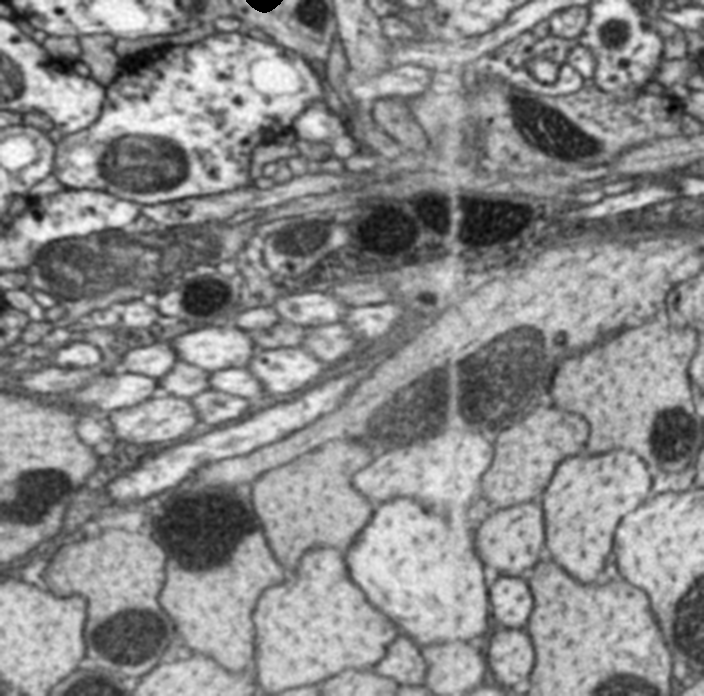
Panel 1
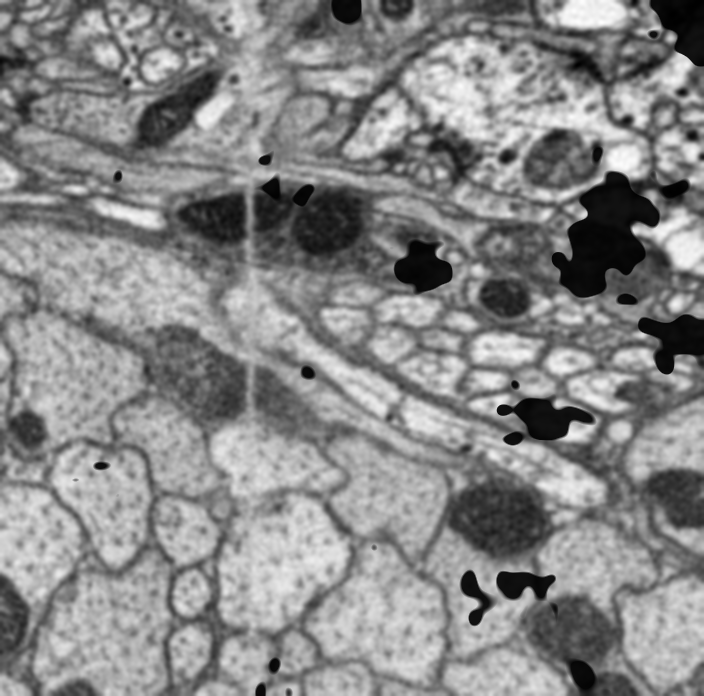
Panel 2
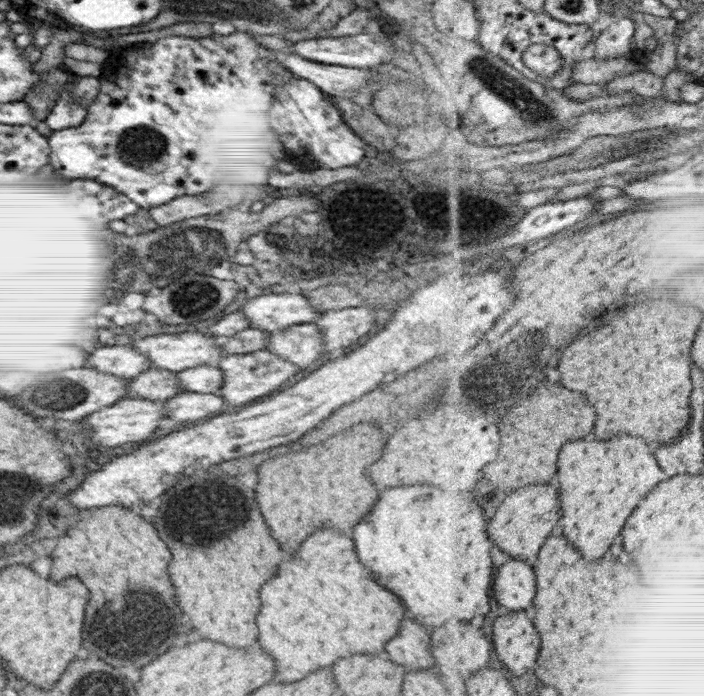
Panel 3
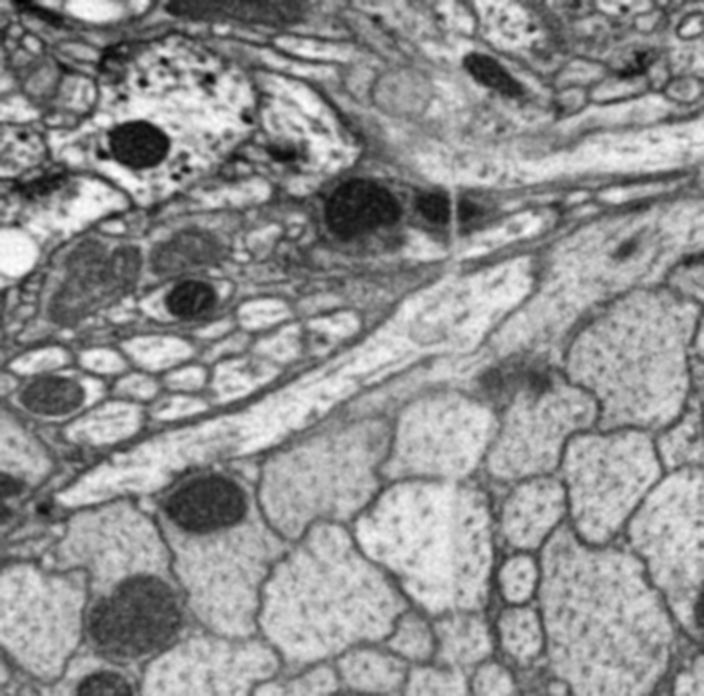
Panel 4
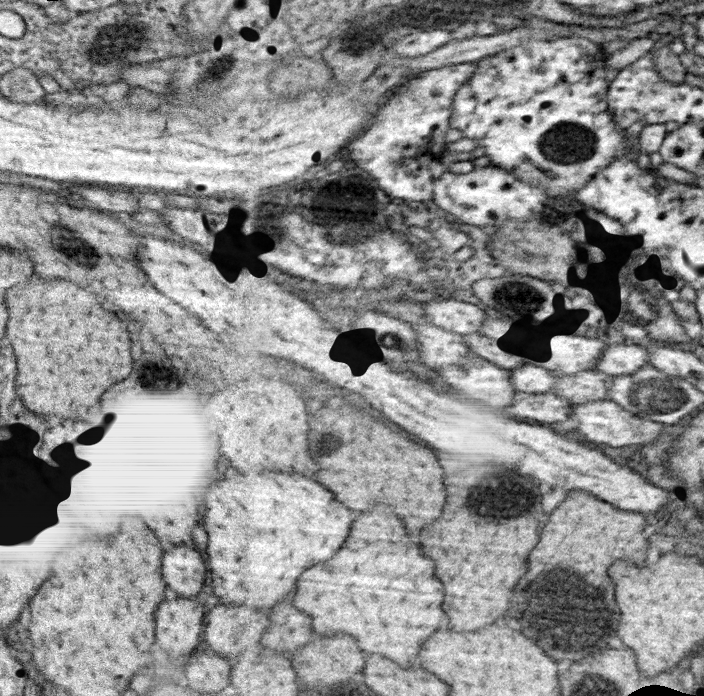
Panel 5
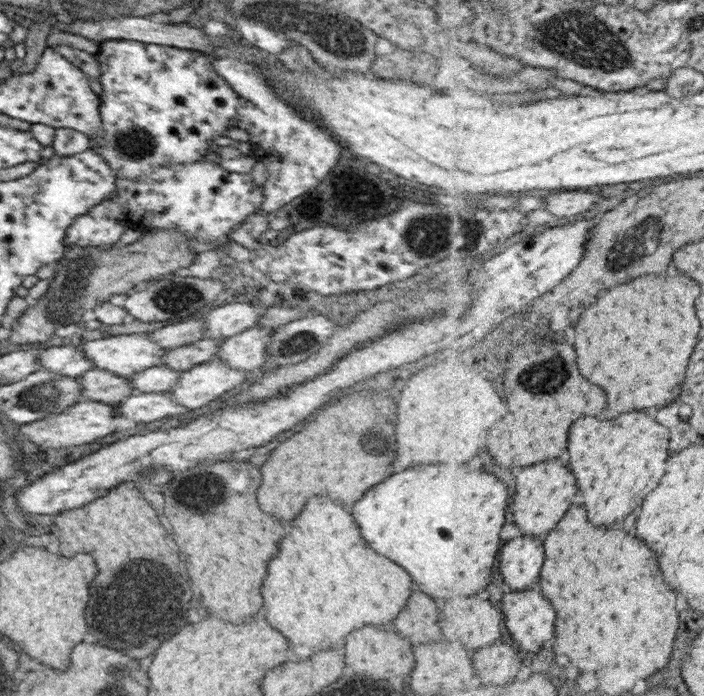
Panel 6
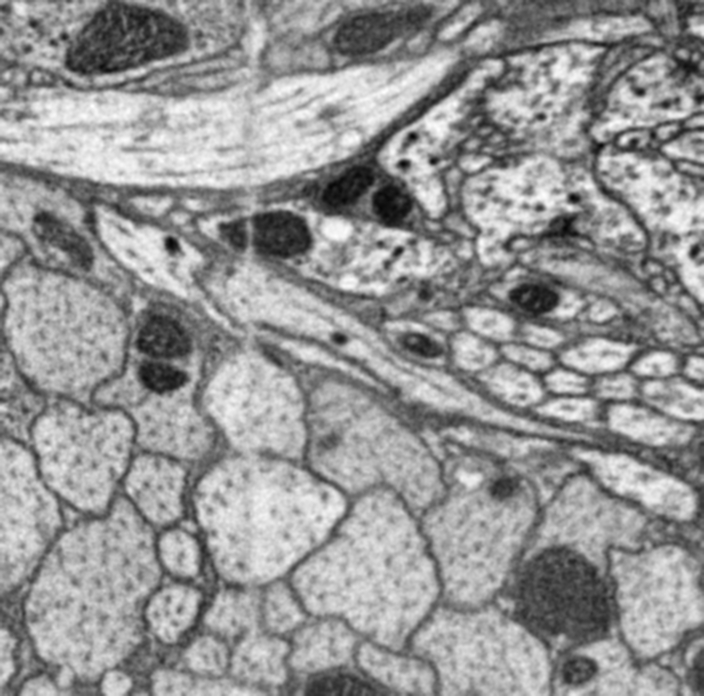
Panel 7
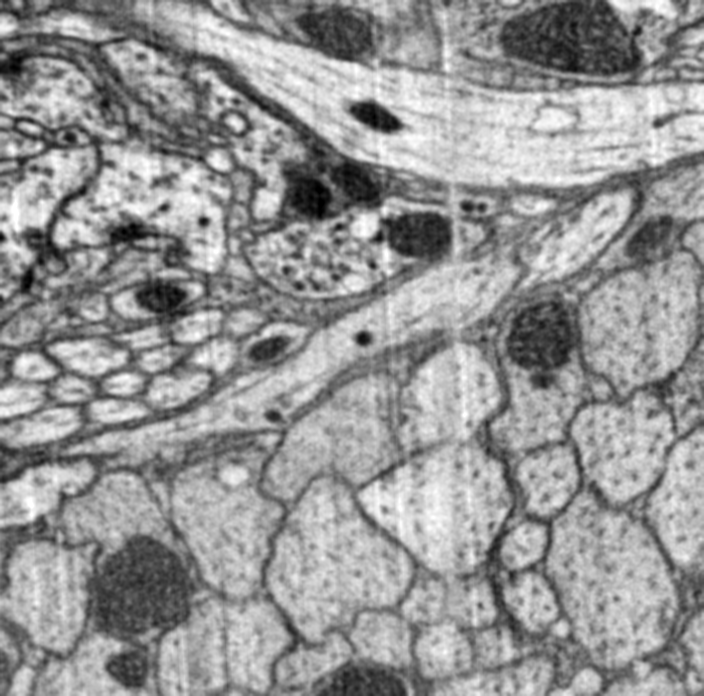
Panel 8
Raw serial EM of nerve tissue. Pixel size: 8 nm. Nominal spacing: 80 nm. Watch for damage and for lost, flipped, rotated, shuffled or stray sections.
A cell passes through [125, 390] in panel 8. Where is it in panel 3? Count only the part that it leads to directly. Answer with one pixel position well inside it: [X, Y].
[202, 379]

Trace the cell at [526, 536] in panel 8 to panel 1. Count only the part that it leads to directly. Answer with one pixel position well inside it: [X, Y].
[511, 601]

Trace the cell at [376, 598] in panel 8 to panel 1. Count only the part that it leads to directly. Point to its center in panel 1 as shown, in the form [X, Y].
[308, 630]

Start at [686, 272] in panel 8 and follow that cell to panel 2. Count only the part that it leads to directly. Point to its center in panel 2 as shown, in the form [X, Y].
[67, 382]

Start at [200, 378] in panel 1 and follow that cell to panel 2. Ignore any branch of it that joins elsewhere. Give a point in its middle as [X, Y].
[535, 383]

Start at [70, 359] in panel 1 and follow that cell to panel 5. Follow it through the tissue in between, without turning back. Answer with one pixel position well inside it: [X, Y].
[682, 364]

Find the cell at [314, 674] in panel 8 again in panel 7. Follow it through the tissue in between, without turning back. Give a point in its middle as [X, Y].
[408, 675]

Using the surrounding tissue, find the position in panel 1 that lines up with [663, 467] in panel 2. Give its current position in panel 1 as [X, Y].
[40, 467]

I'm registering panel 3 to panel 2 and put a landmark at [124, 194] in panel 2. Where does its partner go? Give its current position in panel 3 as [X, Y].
[579, 194]

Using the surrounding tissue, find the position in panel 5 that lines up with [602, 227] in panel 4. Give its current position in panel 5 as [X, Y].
[101, 227]

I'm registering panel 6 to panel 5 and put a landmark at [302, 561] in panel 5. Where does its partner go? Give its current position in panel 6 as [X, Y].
[401, 561]

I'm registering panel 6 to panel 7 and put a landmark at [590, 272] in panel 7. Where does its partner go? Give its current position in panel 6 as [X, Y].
[113, 272]

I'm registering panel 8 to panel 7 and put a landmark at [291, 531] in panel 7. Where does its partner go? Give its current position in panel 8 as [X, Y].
[412, 531]

